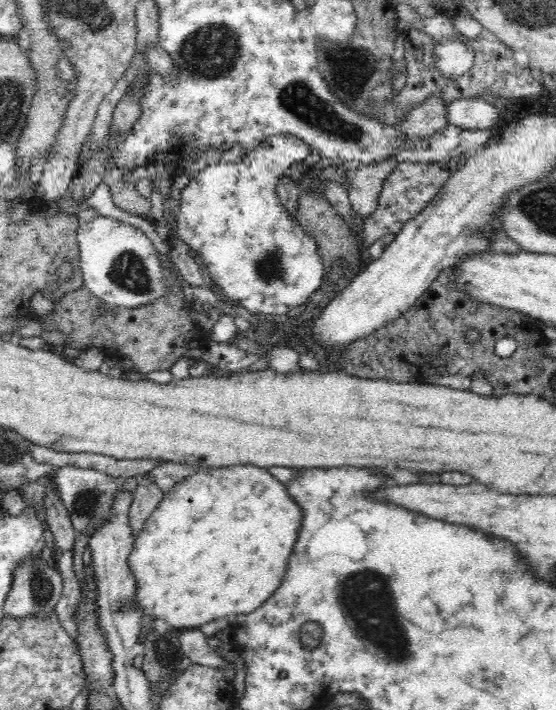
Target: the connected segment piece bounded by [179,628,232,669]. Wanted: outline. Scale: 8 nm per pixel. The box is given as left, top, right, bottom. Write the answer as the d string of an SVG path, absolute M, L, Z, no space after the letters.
M198 628L180 631L179 639L182 650L186 654L187 662L212 666L217 669L232 664L232 662L227 662L220 657L218 652L208 645L207 638L208 636Z

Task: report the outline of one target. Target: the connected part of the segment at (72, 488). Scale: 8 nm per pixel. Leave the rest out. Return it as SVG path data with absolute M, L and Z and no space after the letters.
M77 466L59 467L54 474L56 493L63 505L67 508L72 524L77 527L78 535L86 529L91 530L89 538L104 521L109 519L109 510L118 492L131 492L134 494L138 488L142 475L137 476L110 476L105 472L98 472L93 468L78 468Z

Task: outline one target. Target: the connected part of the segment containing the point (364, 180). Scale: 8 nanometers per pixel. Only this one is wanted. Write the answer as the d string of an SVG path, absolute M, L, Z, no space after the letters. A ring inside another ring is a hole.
M394 157L358 165L354 180L347 184L347 191L354 212L362 220L372 216L372 212L378 208L378 194L384 182L393 174L392 170L396 170L396 166Z

